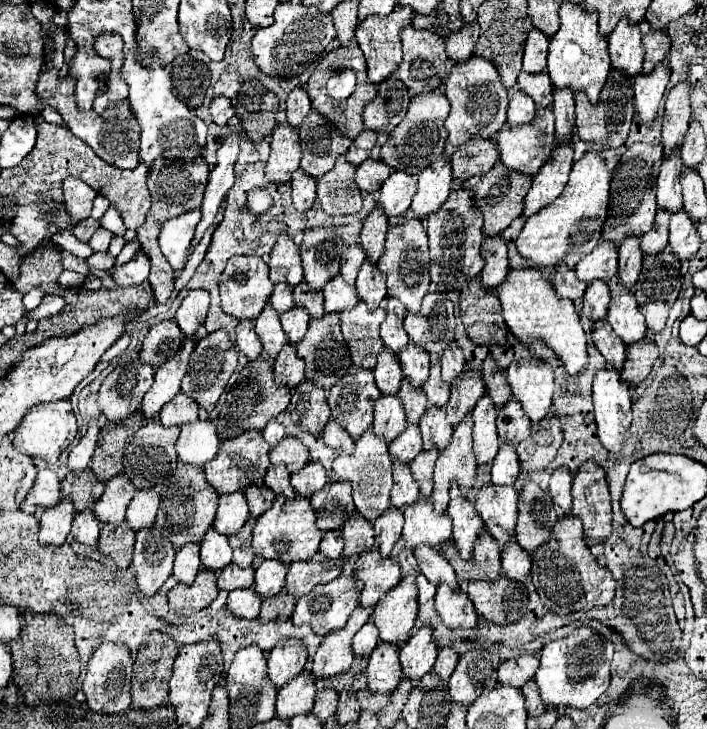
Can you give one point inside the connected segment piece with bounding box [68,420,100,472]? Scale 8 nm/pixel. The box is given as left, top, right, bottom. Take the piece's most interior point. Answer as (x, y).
(81, 454)

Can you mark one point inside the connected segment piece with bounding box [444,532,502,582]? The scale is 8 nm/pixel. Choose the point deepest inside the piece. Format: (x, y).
(485, 564)

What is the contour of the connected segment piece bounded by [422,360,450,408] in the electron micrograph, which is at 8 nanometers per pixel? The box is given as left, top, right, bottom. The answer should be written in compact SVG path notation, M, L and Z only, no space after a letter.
M438 360L432 362L432 366L430 366L430 378L422 386L422 390L428 396L428 402L436 404L436 408L444 408L448 404L450 386L446 382L442 382L442 378L440 378L440 362Z

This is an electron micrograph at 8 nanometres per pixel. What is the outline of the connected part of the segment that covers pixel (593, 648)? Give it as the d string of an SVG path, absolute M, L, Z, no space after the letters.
M588 628L574 630L570 636L546 644L540 652L540 668L534 676L542 704L546 708L568 706L576 710L584 710L594 704L598 696L604 694L604 690L608 688L612 652L612 642Z

